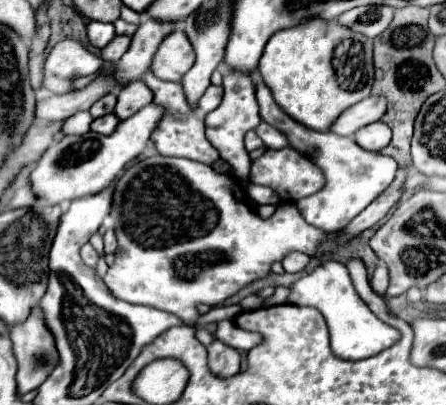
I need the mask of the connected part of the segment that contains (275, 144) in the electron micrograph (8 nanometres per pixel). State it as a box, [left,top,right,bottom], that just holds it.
[257,123,287,149]

